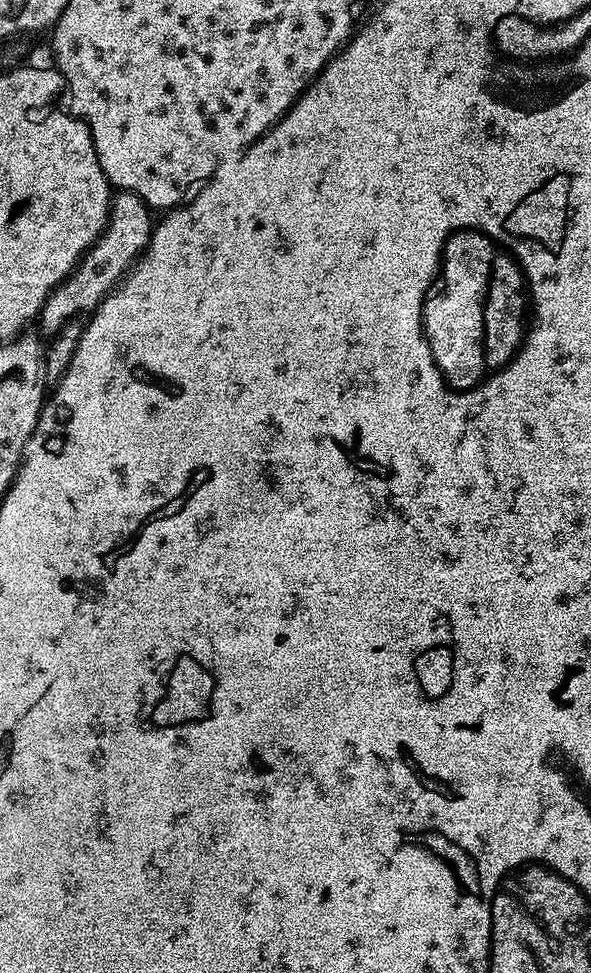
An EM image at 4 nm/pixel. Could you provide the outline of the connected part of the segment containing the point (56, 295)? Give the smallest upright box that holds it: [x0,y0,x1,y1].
[38,191,153,337]

